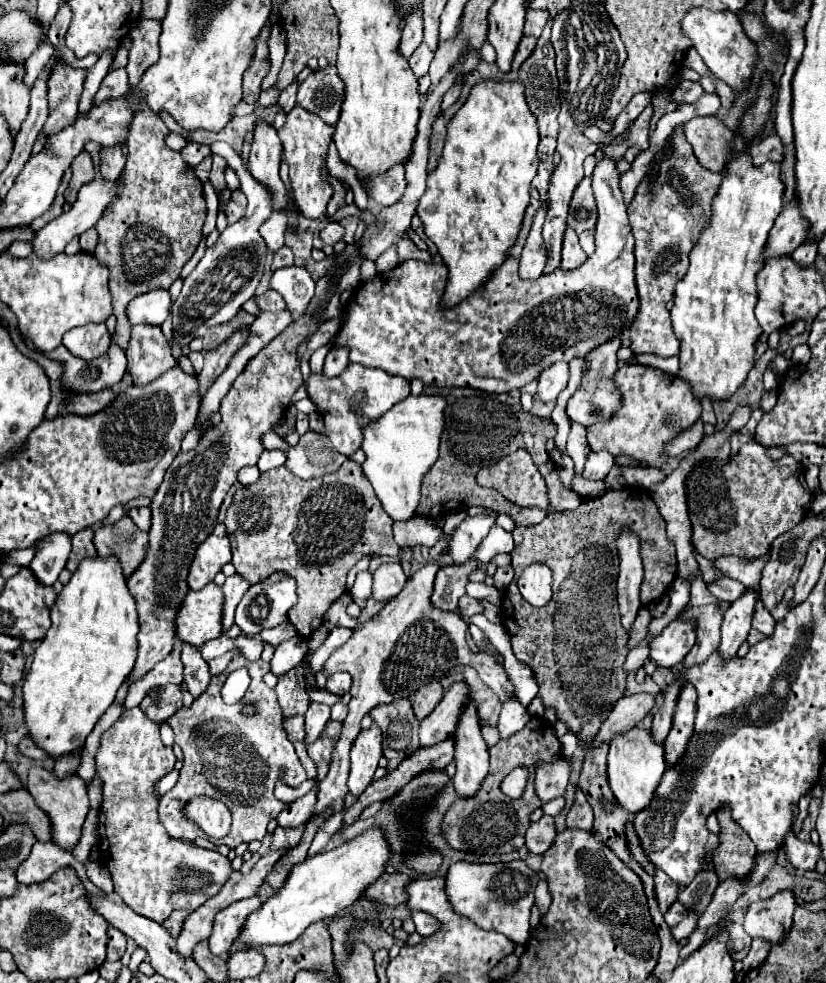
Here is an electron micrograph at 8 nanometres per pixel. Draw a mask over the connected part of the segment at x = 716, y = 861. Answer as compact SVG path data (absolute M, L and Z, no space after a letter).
M728 810L718 812L718 822L722 826L720 846L712 854L712 864L718 882L724 882L728 878L744 880L754 868L756 848L752 846L748 834L744 834L740 826L730 818Z

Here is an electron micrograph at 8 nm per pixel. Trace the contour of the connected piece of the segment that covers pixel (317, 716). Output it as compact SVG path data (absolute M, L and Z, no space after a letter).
M310 702L304 718L306 718L306 742L310 744L322 734L326 722L330 720L330 706L320 702Z

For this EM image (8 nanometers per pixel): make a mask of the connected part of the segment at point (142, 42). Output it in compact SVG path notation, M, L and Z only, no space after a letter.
M138 20L136 28L130 32L132 36L132 50L130 60L126 66L130 84L136 86L152 64L158 62L158 36L160 36L160 22L156 20Z

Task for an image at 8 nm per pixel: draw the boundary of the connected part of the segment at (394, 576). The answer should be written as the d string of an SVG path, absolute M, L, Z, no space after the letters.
M400 562L382 564L374 572L374 592L372 592L372 598L380 600L380 602L388 602L394 596L398 596L398 592L404 588L404 584L406 584L406 574L404 574Z

